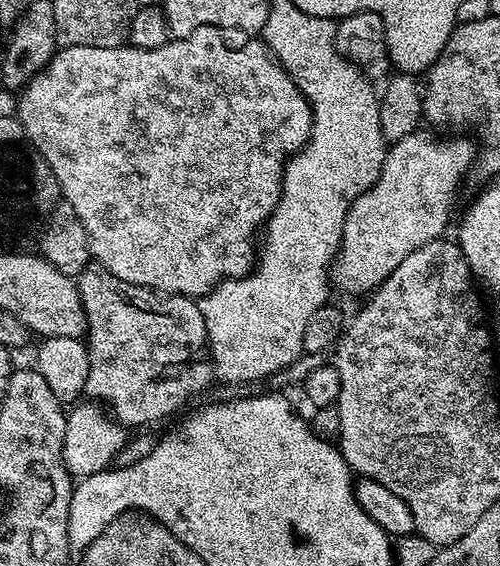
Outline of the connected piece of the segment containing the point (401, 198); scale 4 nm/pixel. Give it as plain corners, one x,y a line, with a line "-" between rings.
418,129
387,148
382,173
366,193
351,203
343,223
343,235
336,258
330,268
331,284
350,295
369,294
384,283
386,277
398,269
414,250
441,238
450,217
450,209
468,170
473,170
478,159
478,147
468,139
439,139
428,129

